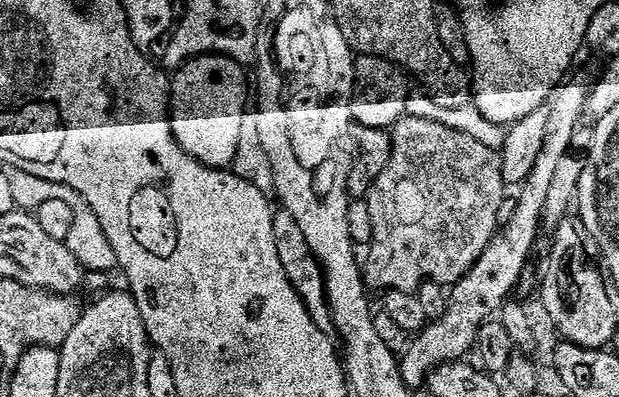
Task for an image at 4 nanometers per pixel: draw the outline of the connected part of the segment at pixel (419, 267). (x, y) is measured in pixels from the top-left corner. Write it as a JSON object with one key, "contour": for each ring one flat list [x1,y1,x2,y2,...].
{"contour":[[405,114,397,118,390,134,392,157,388,168,366,199,366,205,372,211,374,242,371,244,372,254,362,269,364,281,372,291,380,289,412,294,417,294,425,281,454,285,471,267,475,267,501,226,500,210,504,207,506,192,501,152,487,148,458,129,415,115]]}

